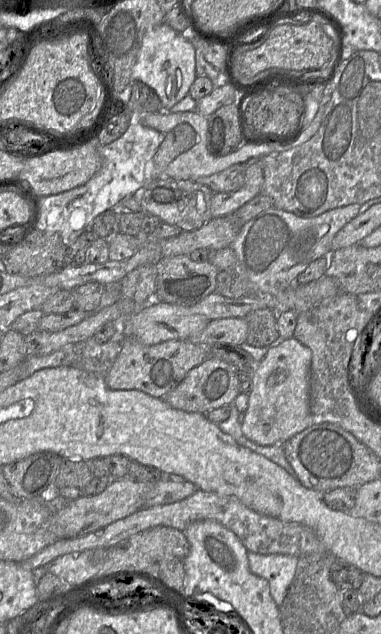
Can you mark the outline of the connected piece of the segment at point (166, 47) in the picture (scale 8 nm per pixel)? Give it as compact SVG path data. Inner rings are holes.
M162 23L146 31L143 36L132 80L139 80L151 87L159 96L162 106L171 109L189 94L197 75L195 71L195 48L187 34L181 34L168 24Z

